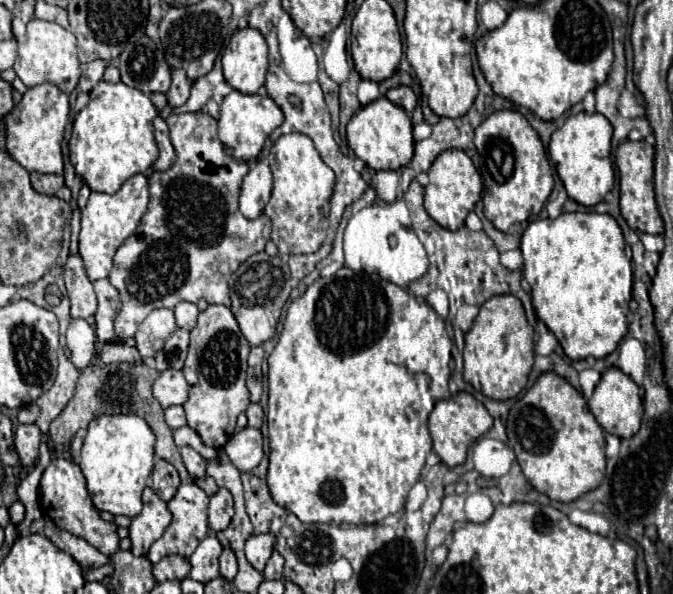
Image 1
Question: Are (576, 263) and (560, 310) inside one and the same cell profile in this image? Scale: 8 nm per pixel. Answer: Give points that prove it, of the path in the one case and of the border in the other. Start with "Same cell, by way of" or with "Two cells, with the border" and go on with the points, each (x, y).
Same cell, by way of (568, 270), (571, 289)

